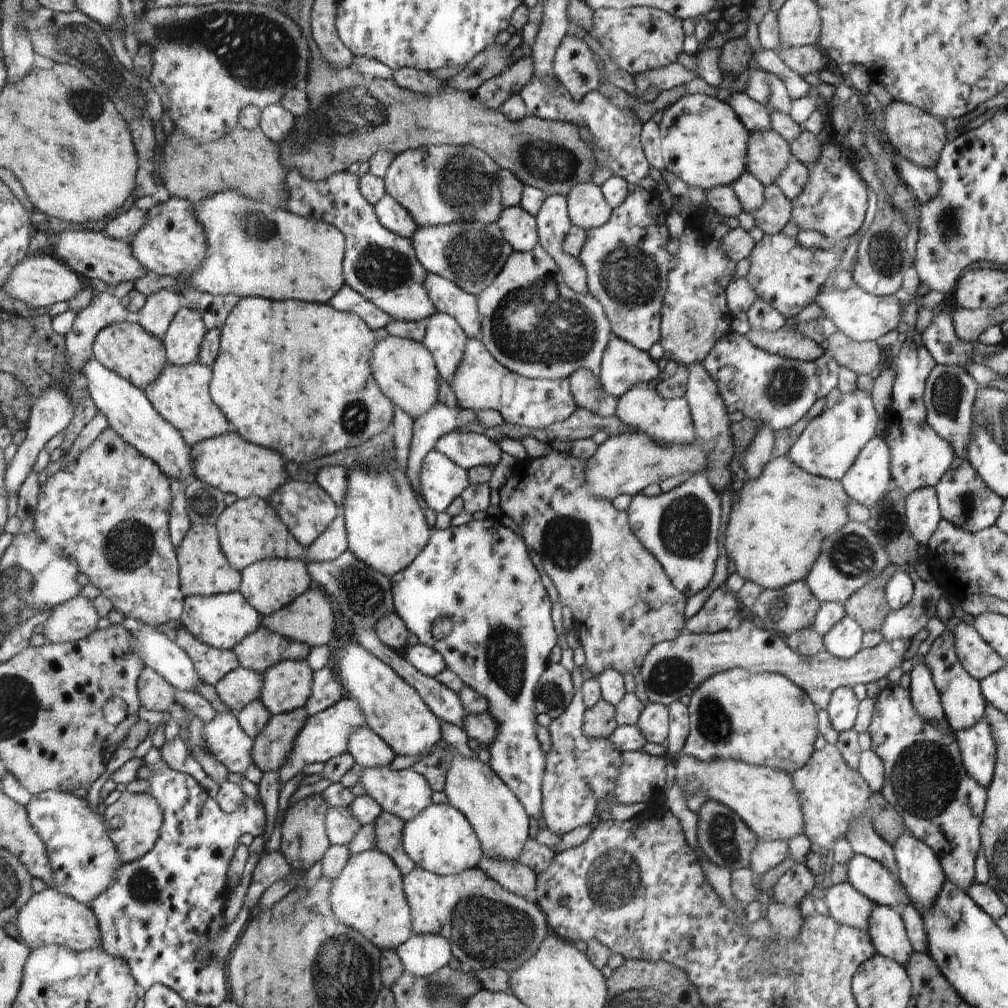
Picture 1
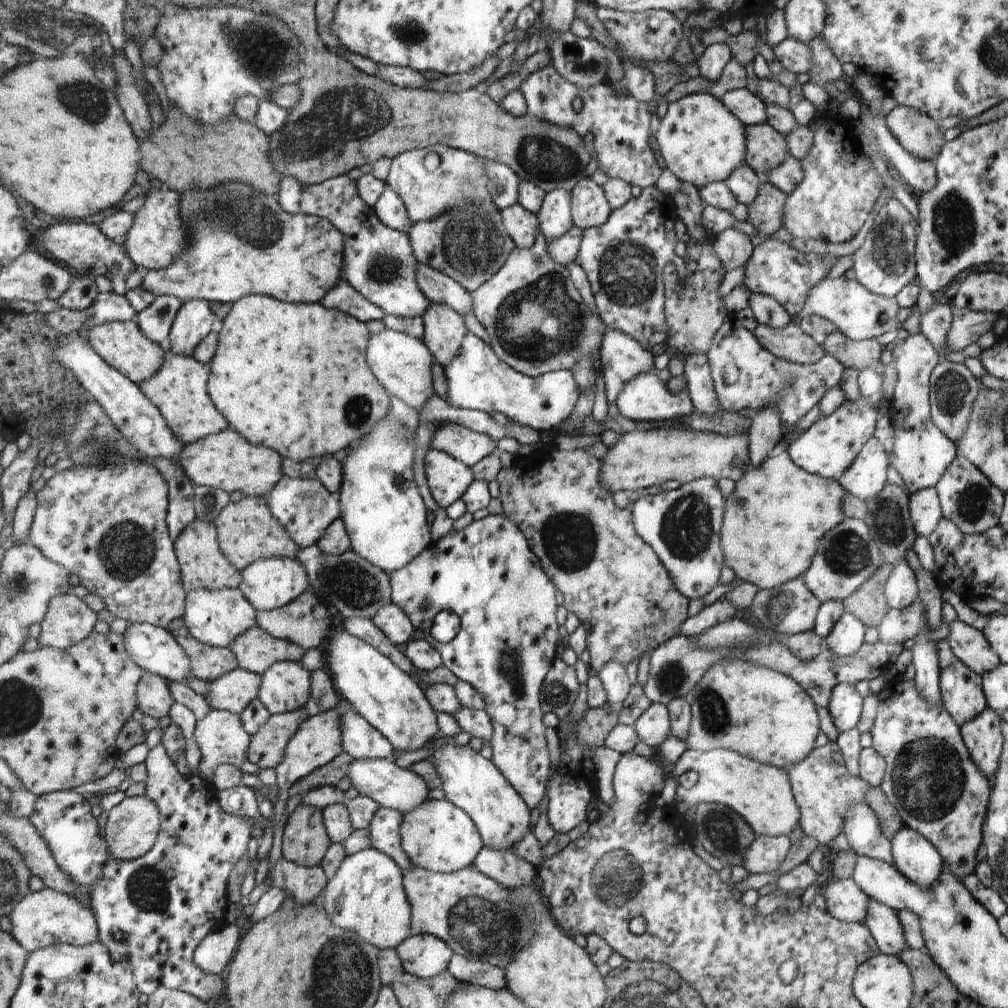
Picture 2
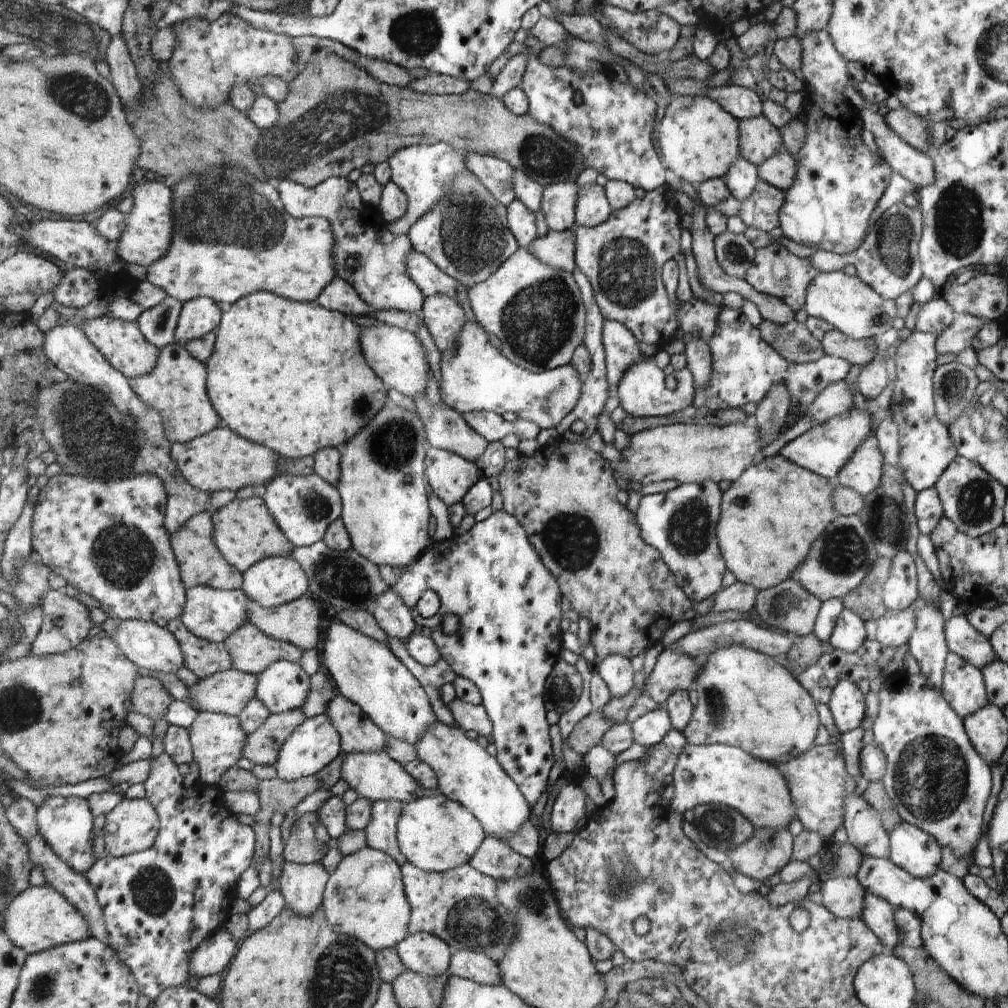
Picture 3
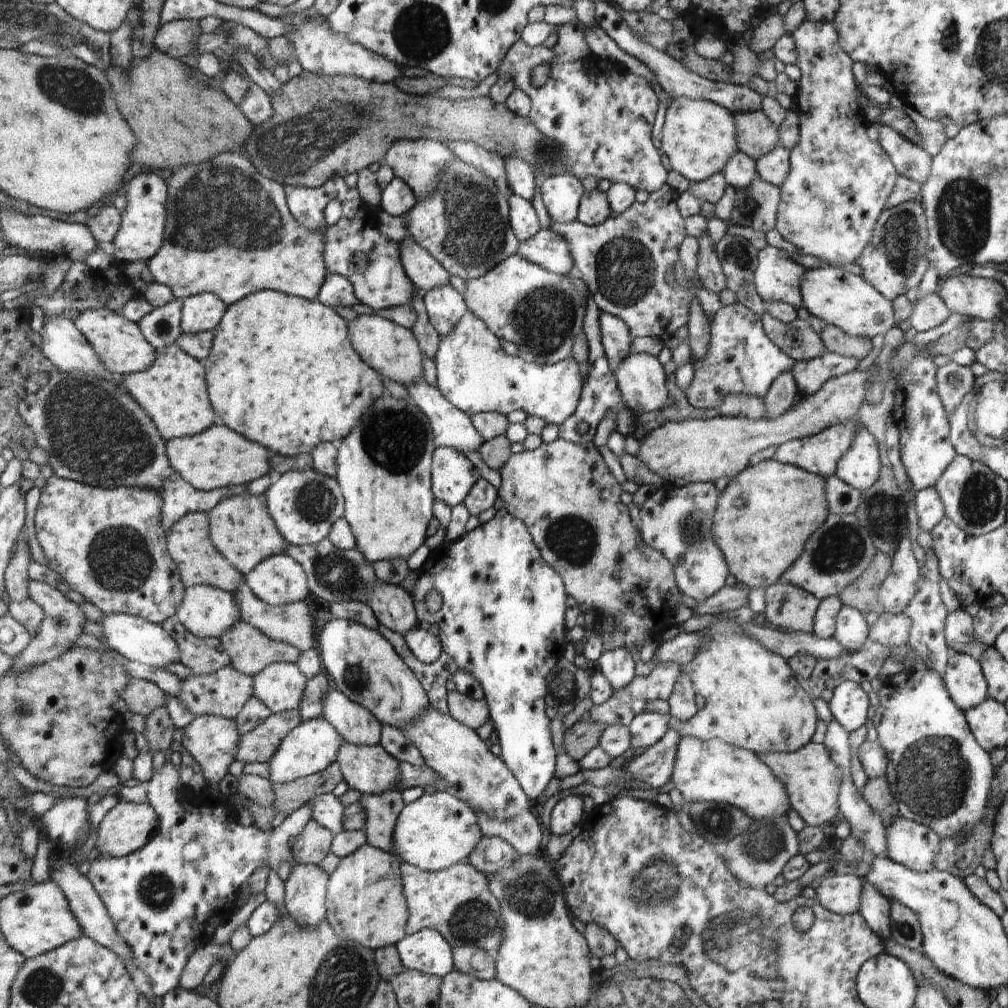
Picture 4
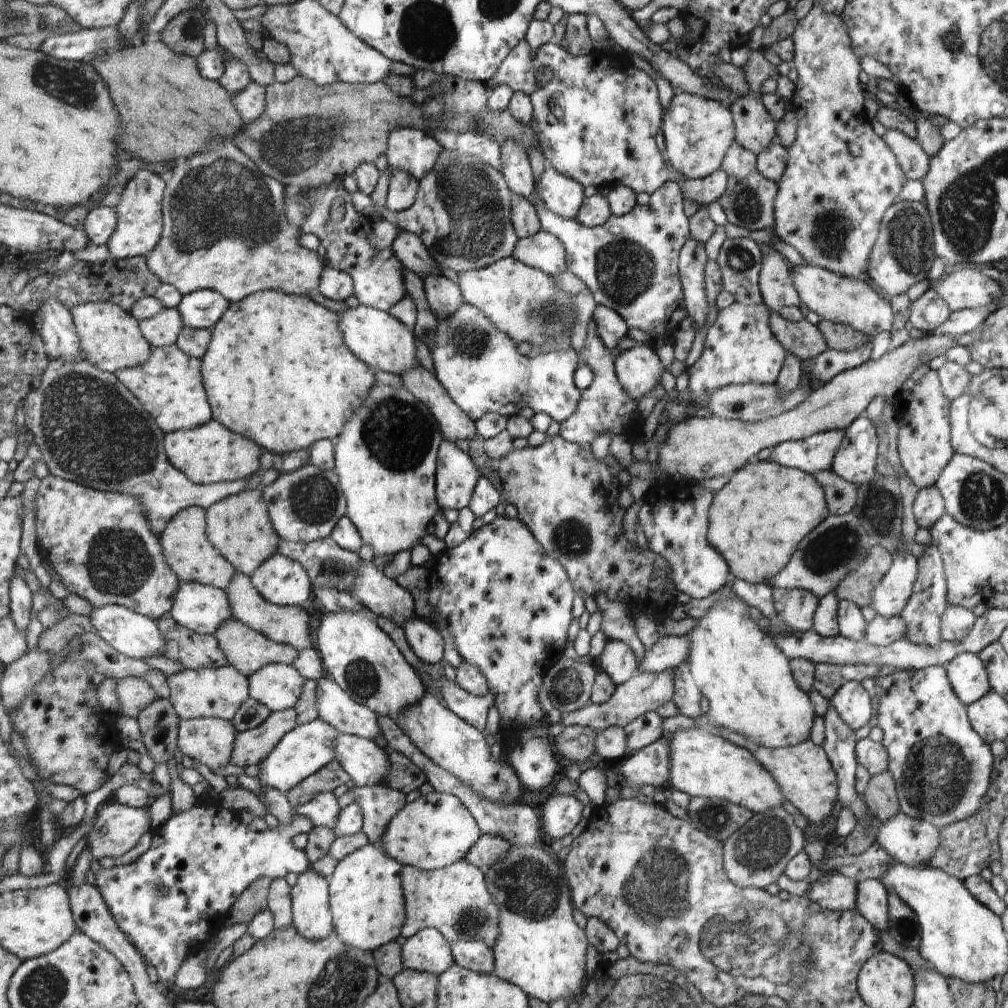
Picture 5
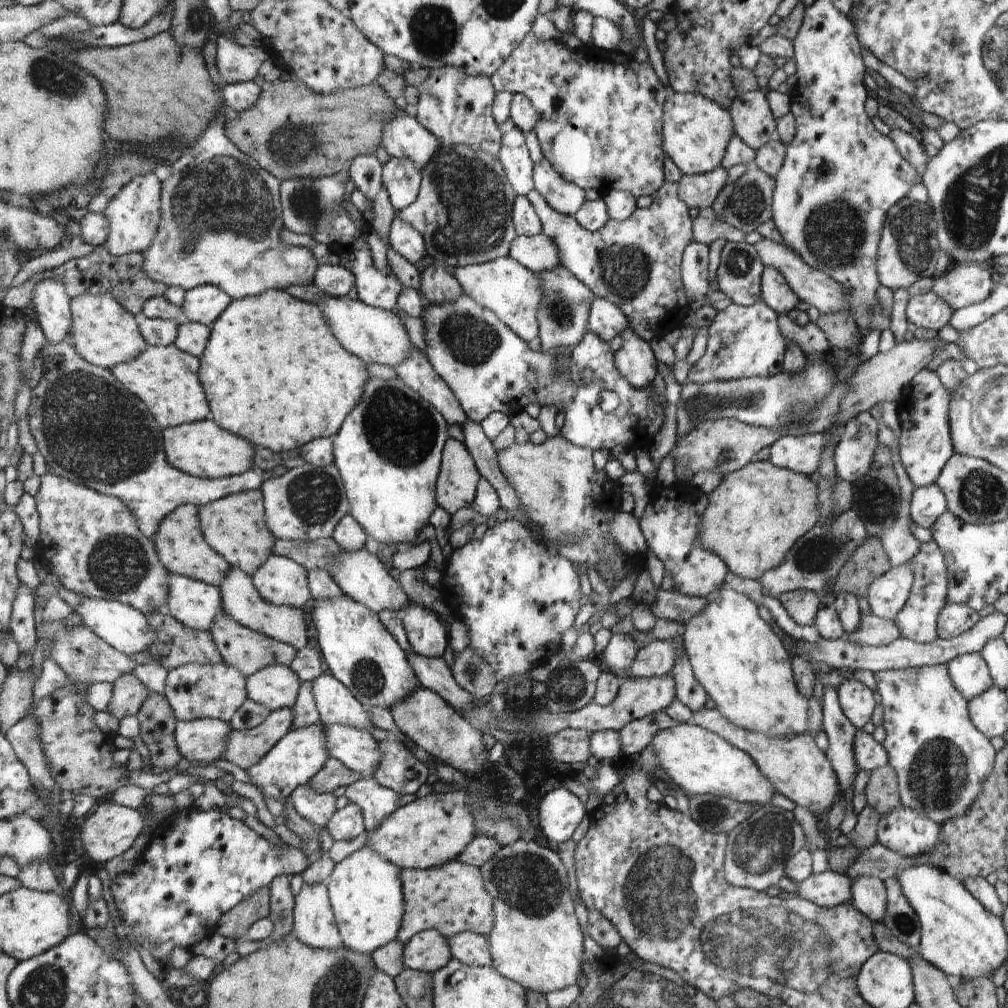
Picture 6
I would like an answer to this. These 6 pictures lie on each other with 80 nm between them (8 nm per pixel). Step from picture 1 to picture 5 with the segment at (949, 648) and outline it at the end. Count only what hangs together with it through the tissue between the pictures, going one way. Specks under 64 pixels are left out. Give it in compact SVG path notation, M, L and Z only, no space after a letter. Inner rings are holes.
M975 653L958 654L945 668L952 689L959 694L964 705L976 703L991 691L990 674Z

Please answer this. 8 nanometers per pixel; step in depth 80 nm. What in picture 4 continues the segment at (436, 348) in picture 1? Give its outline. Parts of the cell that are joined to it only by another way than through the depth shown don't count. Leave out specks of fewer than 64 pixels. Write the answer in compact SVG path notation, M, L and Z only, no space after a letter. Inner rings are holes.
M451 284L442 288L432 288L424 294L424 306L428 312L430 324L438 330L440 339L454 330L456 322L463 319L467 312L467 302Z

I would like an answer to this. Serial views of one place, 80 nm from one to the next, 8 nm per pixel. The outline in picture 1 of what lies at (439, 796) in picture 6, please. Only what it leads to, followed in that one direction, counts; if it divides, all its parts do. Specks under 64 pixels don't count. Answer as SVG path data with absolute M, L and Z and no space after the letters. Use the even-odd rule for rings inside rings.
M431 803L416 819L404 824L402 842L415 866L440 876L458 874L479 865L483 848L474 826L462 812L449 804Z

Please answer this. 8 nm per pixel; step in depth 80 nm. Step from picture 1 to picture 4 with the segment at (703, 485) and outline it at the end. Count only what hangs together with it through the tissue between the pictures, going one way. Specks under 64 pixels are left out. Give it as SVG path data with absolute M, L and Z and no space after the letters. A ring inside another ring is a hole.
M677 483L654 490L640 507L639 532L643 541L671 562L680 593L696 601L709 599L712 592L724 588L728 578L730 566L726 566L712 534L719 497L714 483Z

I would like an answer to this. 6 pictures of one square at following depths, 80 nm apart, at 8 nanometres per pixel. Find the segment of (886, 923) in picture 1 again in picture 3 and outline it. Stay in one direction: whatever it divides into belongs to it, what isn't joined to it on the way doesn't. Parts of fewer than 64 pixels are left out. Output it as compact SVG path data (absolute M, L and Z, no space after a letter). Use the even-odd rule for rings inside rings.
M869 893L866 895L866 910L861 920L870 926L872 933L879 938L887 952L900 944L893 913L894 907L882 898Z

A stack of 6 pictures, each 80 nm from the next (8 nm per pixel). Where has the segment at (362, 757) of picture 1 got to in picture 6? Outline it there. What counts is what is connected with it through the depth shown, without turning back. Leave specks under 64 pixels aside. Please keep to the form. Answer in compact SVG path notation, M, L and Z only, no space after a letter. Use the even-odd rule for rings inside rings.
M321 674L313 680L312 684L313 697L322 724L342 725L370 732L370 727L374 726L371 721L371 714L363 707L363 703L347 688L347 685L342 684L335 676L329 676L328 674Z

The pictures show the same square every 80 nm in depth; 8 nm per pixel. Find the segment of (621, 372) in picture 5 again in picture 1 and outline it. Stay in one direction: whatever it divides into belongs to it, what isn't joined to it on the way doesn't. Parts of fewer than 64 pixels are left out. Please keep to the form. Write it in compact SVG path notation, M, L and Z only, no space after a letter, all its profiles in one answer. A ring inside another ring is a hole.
M640 382L629 392L624 392L618 399L615 416L624 424L632 427L634 431L644 432L645 436L665 448L691 446L694 443L694 428L692 428L693 414L690 402L685 396L674 400L662 398L656 388L649 386L648 382Z

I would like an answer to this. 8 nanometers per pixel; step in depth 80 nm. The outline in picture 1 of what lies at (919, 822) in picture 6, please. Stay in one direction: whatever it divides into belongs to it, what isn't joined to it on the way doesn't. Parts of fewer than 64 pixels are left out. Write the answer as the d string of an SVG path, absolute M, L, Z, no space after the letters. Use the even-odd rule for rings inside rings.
M906 828L903 834L898 836L894 842L893 852L896 866L898 866L897 876L903 882L911 894L914 909L916 911L922 908L930 908L935 904L936 898L944 884L944 872L942 872L942 862L939 860L935 850L927 844L926 841L919 840L918 837L912 836L912 832Z

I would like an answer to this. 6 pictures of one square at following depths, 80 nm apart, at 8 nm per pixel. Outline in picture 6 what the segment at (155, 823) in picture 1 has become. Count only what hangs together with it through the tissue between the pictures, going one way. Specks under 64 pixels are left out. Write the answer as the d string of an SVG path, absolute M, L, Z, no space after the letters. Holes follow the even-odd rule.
M112 799L100 800L98 809L91 815L82 826L82 843L86 852L97 864L106 864L112 858L126 854L149 826L148 818L144 817L140 810L117 803Z

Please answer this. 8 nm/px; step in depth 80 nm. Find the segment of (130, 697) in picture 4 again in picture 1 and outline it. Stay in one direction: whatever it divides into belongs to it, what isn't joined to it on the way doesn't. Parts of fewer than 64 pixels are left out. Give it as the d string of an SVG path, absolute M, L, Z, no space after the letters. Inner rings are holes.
M144 667L143 678L139 682L139 694L143 706L152 711L170 711L176 704L176 688L160 672Z

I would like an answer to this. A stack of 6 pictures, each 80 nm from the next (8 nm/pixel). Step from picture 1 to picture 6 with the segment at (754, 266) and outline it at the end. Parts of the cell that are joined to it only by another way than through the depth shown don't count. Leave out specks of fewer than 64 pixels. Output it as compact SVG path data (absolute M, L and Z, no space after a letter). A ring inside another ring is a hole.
M770 265L761 274L761 298L779 314L791 311L799 301L783 273Z

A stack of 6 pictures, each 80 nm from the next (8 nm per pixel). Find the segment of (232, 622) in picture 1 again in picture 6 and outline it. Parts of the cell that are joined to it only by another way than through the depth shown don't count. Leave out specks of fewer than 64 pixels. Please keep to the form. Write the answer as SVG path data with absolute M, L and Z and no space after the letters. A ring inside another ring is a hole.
M172 574L171 584L171 604L166 611L190 628L210 631L216 618L224 612L223 597L219 588L201 580L176 574Z

